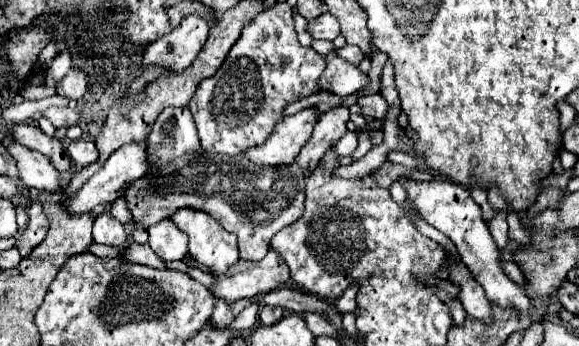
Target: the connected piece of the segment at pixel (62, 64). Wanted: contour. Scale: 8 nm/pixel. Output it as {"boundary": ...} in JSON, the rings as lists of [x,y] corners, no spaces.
{"boundary":[[[59,54],[55,56],[53,64],[47,68],[47,78],[45,78],[45,84],[47,86],[57,86],[57,82],[69,72],[71,68],[71,56],[69,54]]]}

